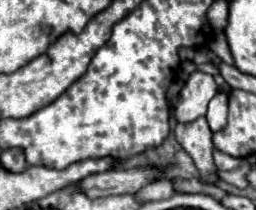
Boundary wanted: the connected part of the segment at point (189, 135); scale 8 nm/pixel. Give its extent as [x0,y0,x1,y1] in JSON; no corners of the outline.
[176,118,220,184]

